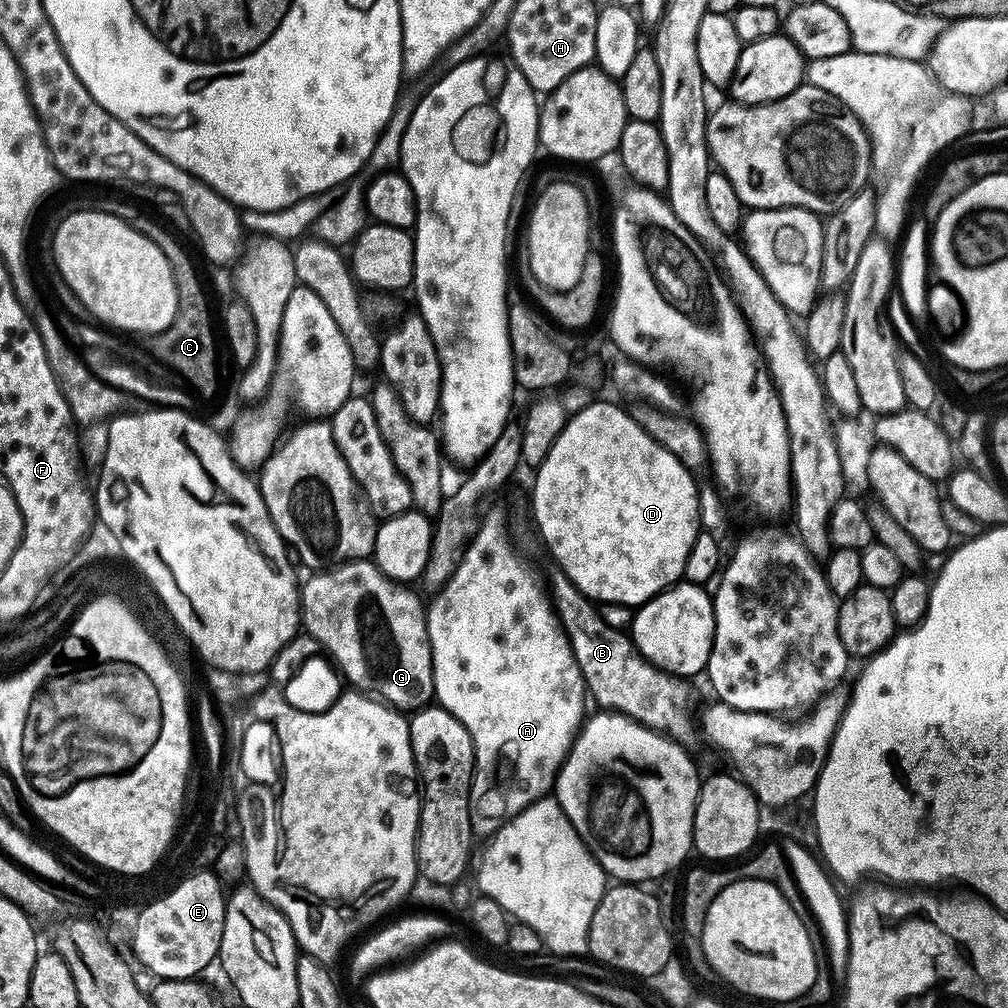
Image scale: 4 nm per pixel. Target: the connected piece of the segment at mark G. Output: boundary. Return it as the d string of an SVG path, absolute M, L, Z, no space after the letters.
M371 559L350 560L348 561L347 564L337 564L335 568L329 568L327 570L320 570L320 571L317 571L315 574L312 574L309 576L312 576L312 577L310 577L309 580L306 582L303 581L302 587L300 589L300 615L302 617L302 628L303 628L303 631L307 633L307 635L313 636L313 638L317 640L317 642L321 646L321 649L323 649L323 651L327 653L332 663L336 665L341 677L343 677L343 679L347 681L347 683L349 680L349 682L352 683L349 685L351 685L353 689L359 690L370 696L375 696L377 700L383 700L384 703L390 705L391 708L399 708L400 711L405 714L411 714L425 707L425 705L427 705L429 701L433 699L433 696L434 696L434 674L432 673L432 651L430 650L430 634L428 633L428 621L426 619L425 602L423 603L422 601L420 601L419 598L416 597L415 594L412 593L410 589L408 589L411 587L405 586L403 583L394 581L390 579L390 577L382 575L379 568L376 567L375 563L373 563Z

